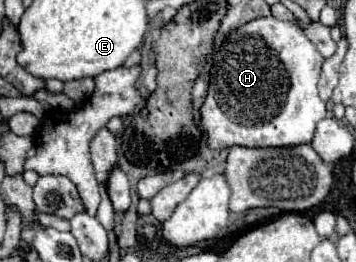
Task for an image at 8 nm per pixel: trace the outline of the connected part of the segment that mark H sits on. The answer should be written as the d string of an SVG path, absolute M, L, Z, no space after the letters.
M268 16L240 26L224 40L214 56L210 90L202 104L202 128L208 132L208 146L222 150L230 146L276 148L310 144L316 124L326 118L326 104L320 100L316 88L322 62L324 58L316 46L292 22Z

